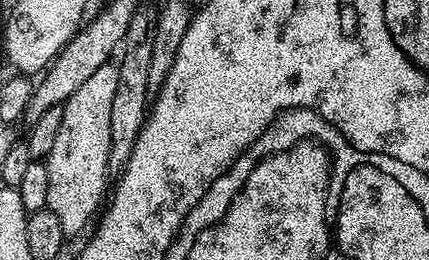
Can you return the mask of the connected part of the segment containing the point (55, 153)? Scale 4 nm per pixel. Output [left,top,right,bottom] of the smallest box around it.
[45,63,118,238]

